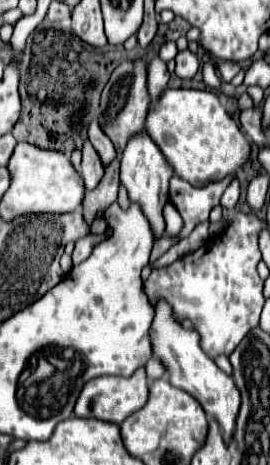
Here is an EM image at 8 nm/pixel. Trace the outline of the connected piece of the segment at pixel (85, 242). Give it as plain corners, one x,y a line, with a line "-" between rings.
107,227
105,233
101,233
101,235
89,233
89,235
81,237
81,239
77,239
77,241
75,241
75,249
73,249
73,265
79,265
81,261
85,261
85,259
91,255
93,247
99,245
101,241
105,241
112,233
113,230
110,227

